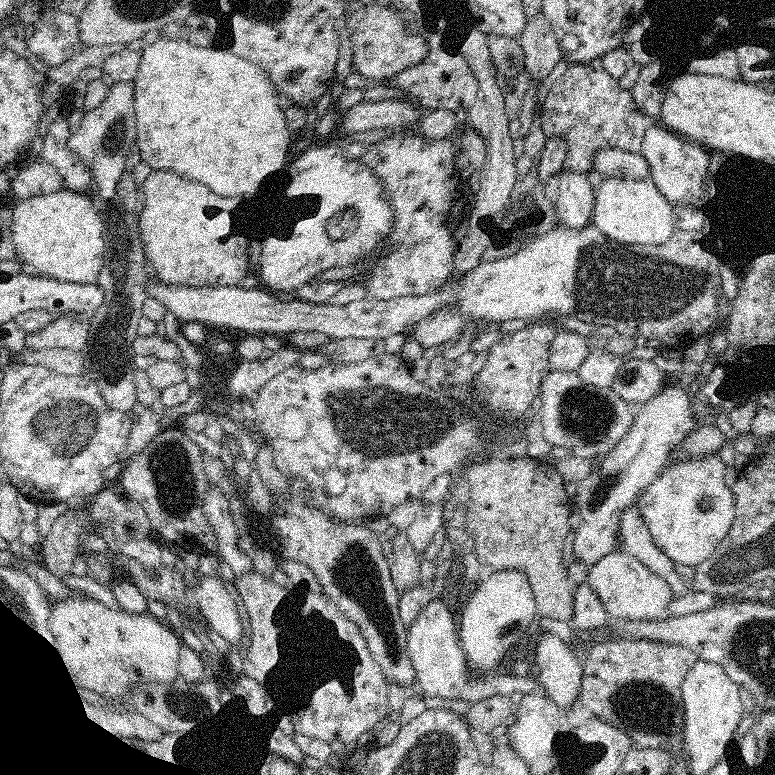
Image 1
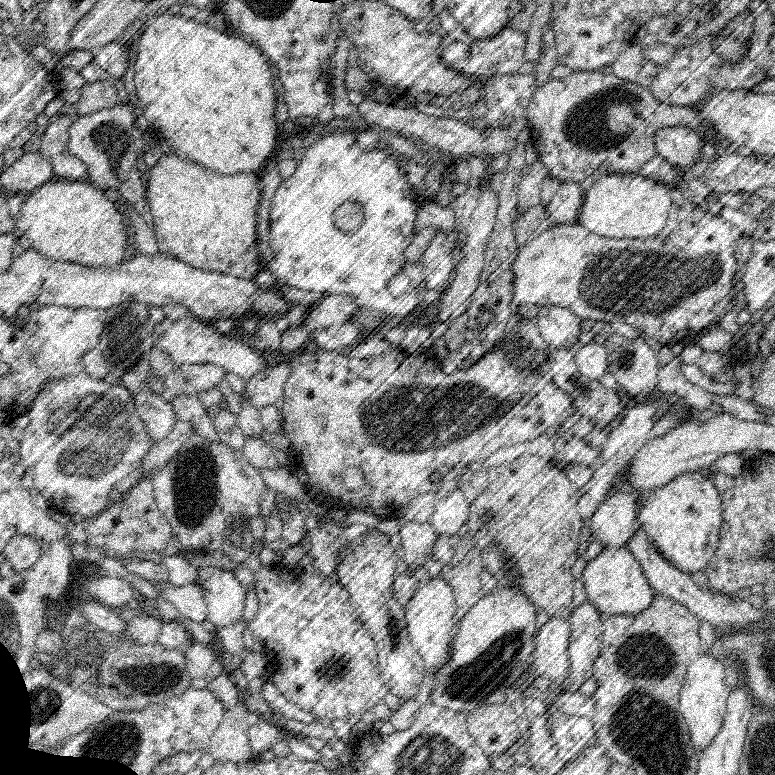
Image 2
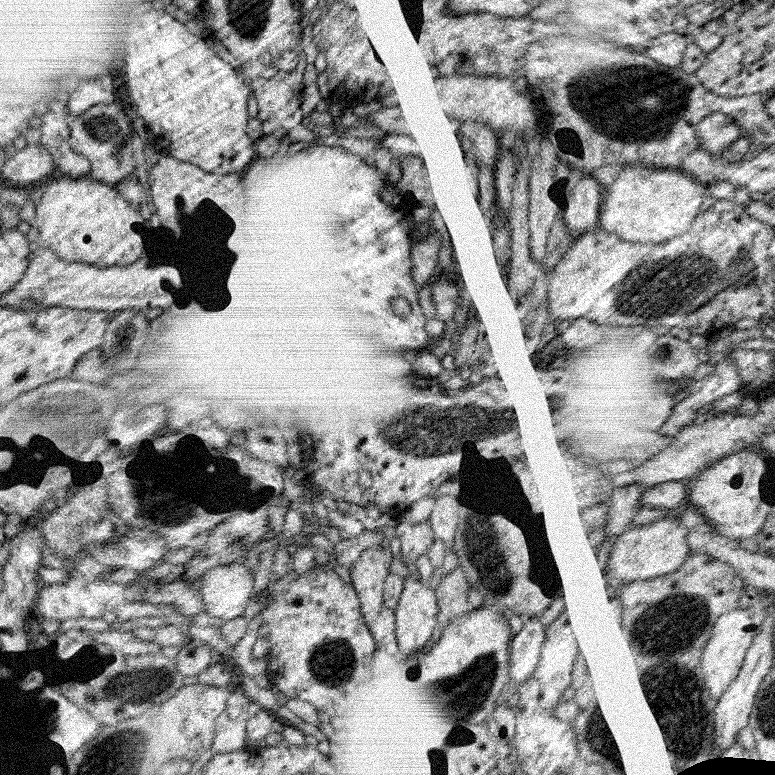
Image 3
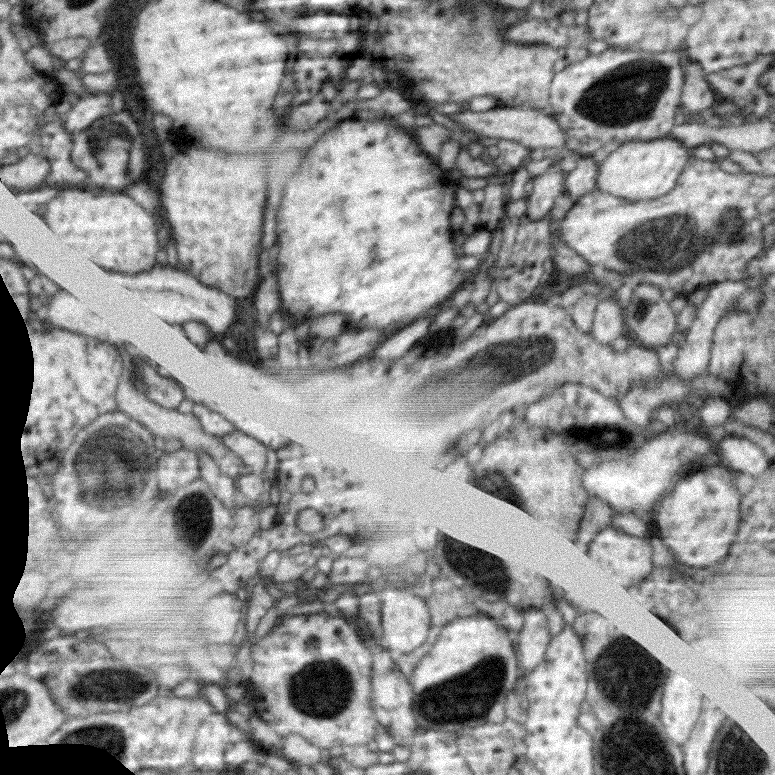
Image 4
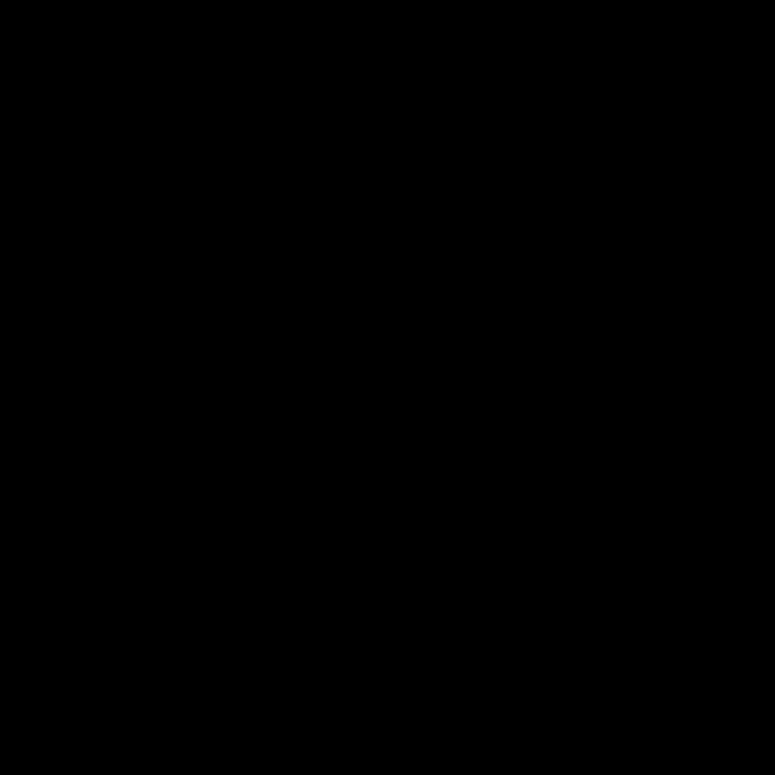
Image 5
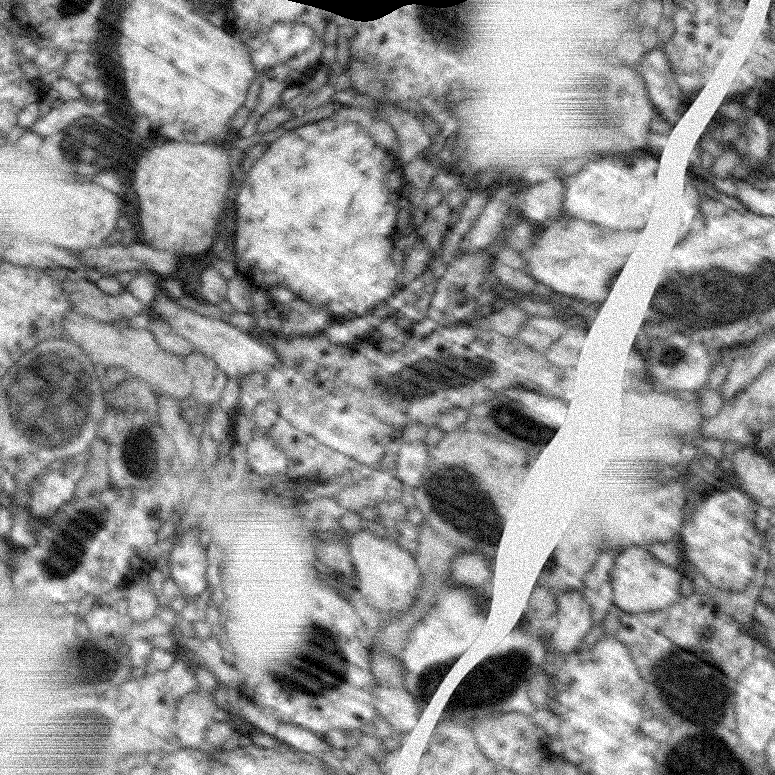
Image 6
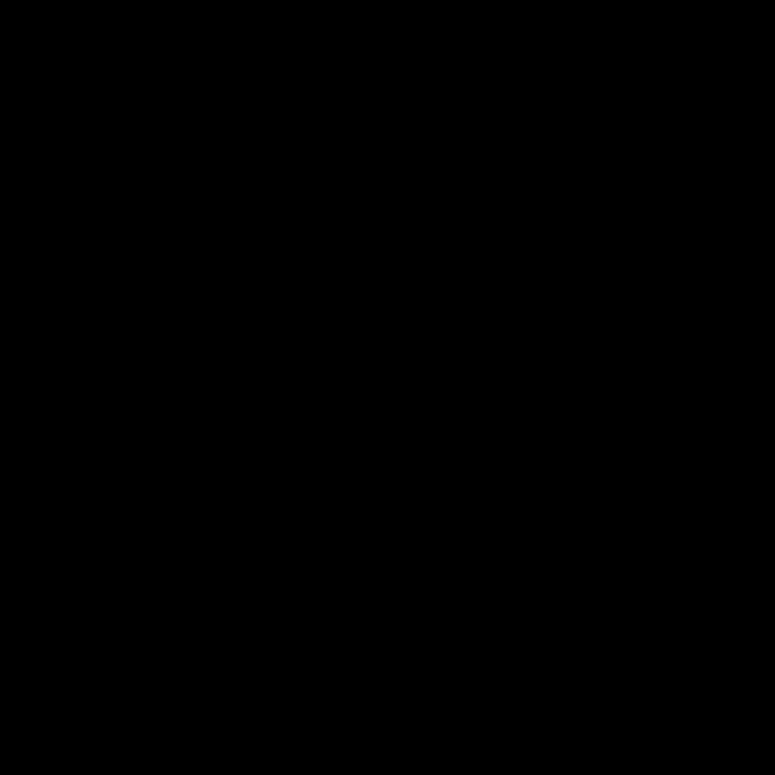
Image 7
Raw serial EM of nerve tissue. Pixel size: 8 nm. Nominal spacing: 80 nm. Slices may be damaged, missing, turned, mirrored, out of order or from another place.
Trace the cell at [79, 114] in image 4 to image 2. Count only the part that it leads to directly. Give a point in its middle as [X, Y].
[99, 95]

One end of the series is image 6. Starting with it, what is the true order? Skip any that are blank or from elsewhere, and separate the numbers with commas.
6, 4, 3, 2, 1

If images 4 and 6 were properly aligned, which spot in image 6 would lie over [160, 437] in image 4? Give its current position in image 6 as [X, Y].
[101, 361]

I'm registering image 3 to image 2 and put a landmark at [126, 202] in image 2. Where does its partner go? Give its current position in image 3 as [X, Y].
[130, 200]

